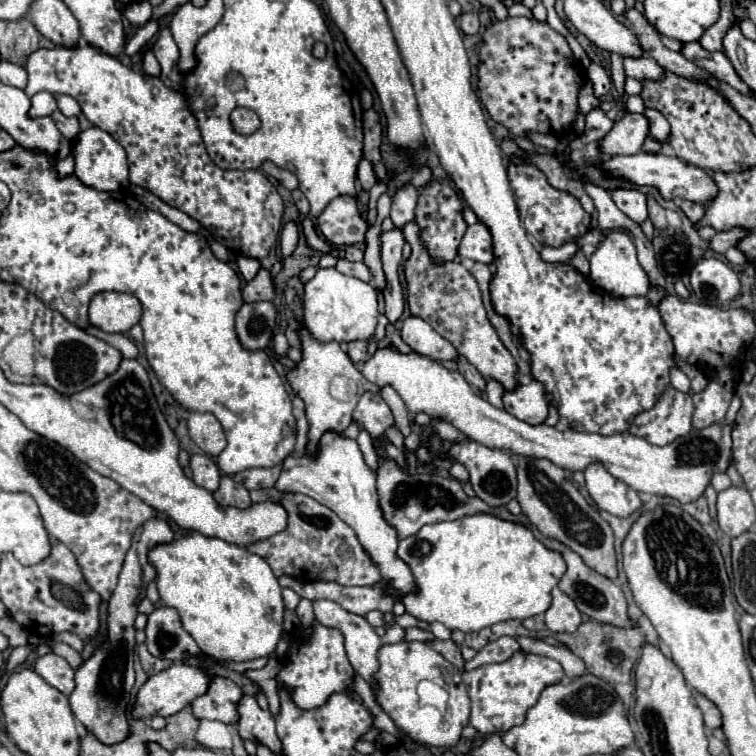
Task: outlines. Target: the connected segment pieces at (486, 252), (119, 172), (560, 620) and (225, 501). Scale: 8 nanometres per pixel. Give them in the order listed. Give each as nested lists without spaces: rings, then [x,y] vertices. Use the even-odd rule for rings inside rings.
[[[476,222],[474,226],[468,226],[458,248],[458,258],[470,258],[474,262],[484,262],[484,264],[494,262],[492,236],[484,224]]]
[[[92,126],[84,132],[80,132],[74,140],[74,158],[76,158],[76,170],[74,174],[88,186],[104,192],[116,192],[120,188],[126,188],[128,182],[128,162],[124,148],[104,130]]]
[[[554,588],[552,604],[544,614],[544,622],[552,632],[574,632],[582,624],[582,614],[560,588]]]
[[[222,476],[220,486],[214,492],[214,500],[222,506],[236,506],[236,508],[248,508],[252,504],[248,490],[242,484],[236,484],[230,476]]]

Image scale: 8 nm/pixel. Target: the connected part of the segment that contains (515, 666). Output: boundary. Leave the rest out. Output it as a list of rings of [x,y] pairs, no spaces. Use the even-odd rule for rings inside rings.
[[[518,650],[508,658],[506,662],[496,662],[496,664],[486,664],[470,672],[462,672],[462,680],[466,684],[470,702],[472,702],[472,714],[470,714],[470,724],[482,734],[502,734],[510,730],[516,724],[524,722],[526,710],[536,704],[540,698],[540,692],[556,682],[564,682],[566,674],[562,666],[546,656],[536,656],[524,650]]]

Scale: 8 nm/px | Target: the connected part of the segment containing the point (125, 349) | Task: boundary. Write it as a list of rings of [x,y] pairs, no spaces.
[[[86,328],[86,332],[90,332],[92,336],[96,336],[96,338],[102,338],[102,340],[106,340],[108,344],[112,344],[116,350],[120,350],[122,352],[122,356],[124,358],[136,358],[136,344],[128,338],[128,336],[124,336],[124,334],[116,334],[116,332],[104,332],[104,330],[100,330],[100,328]]]

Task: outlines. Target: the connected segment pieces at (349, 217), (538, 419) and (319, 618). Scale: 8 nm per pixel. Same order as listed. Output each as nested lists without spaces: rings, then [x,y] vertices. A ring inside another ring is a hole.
[[[338,196],[318,216],[318,230],[330,244],[350,246],[364,244],[368,224],[356,210],[356,200],[352,196]]]
[[[536,380],[530,384],[518,384],[514,390],[506,390],[502,394],[502,402],[506,412],[528,424],[542,424],[548,416],[544,386]]]
[[[316,600],[312,602],[314,606],[314,616],[316,616],[316,622],[326,626],[326,628],[336,628],[342,632],[344,636],[344,648],[346,648],[346,656],[354,668],[354,672],[358,672],[366,682],[372,682],[372,672],[378,670],[378,650],[382,644],[396,643],[405,638],[405,630],[394,623],[392,626],[386,629],[385,635],[380,638],[376,636],[374,628],[366,622],[364,616],[358,616],[358,614],[350,614],[346,612],[344,608],[340,608],[336,602],[332,600]]]

